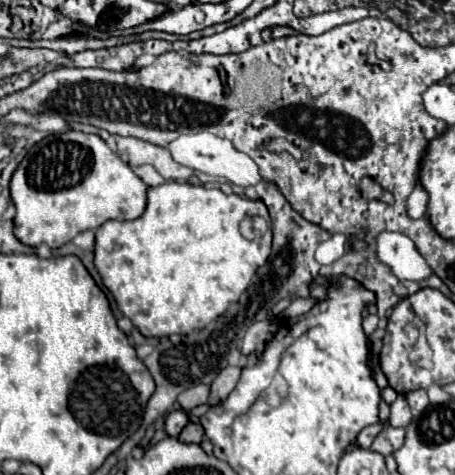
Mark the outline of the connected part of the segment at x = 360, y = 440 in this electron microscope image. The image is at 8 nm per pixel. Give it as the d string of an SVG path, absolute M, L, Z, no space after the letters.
M372 424L372 426L366 426L358 436L356 436L356 446L360 446L360 448L370 448L370 444L372 444L372 440L376 438L376 434L382 430L382 424Z

